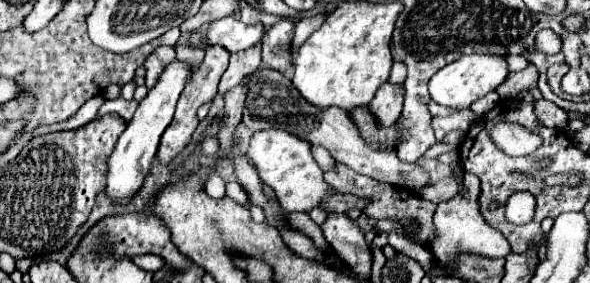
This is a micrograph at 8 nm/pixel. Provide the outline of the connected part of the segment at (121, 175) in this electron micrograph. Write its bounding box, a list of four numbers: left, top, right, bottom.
[104,61,190,205]

